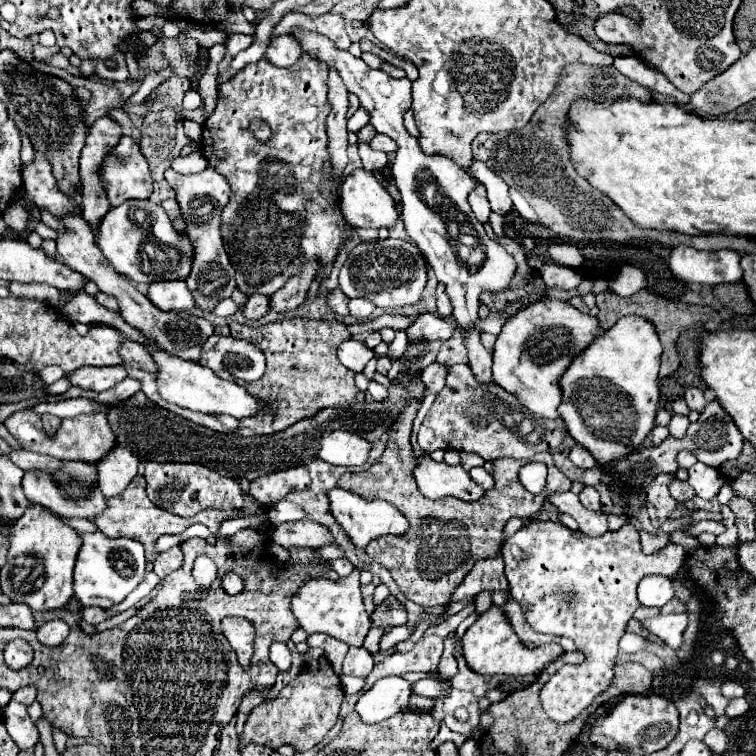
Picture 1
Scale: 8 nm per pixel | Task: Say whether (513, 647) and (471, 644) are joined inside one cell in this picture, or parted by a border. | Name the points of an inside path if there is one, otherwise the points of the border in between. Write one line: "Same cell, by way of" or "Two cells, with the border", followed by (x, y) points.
Same cell, by way of (488, 656)

